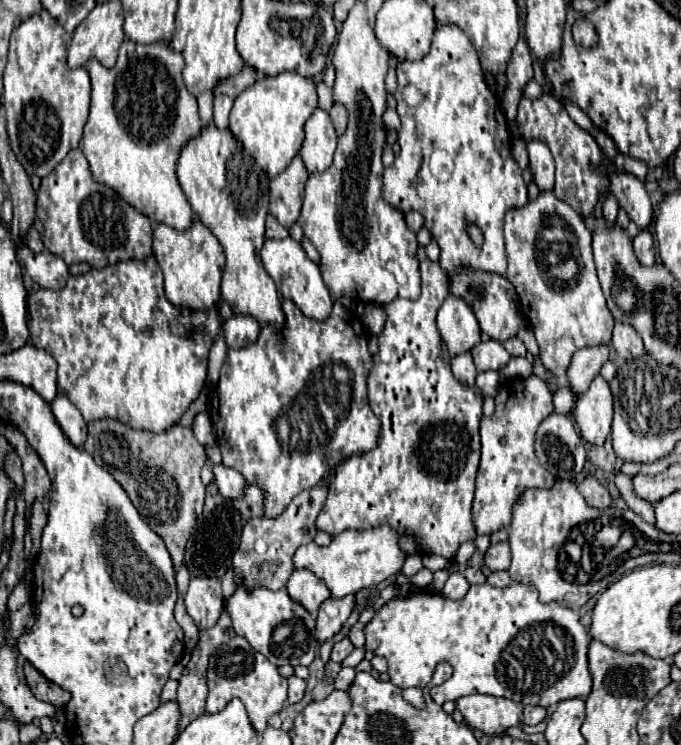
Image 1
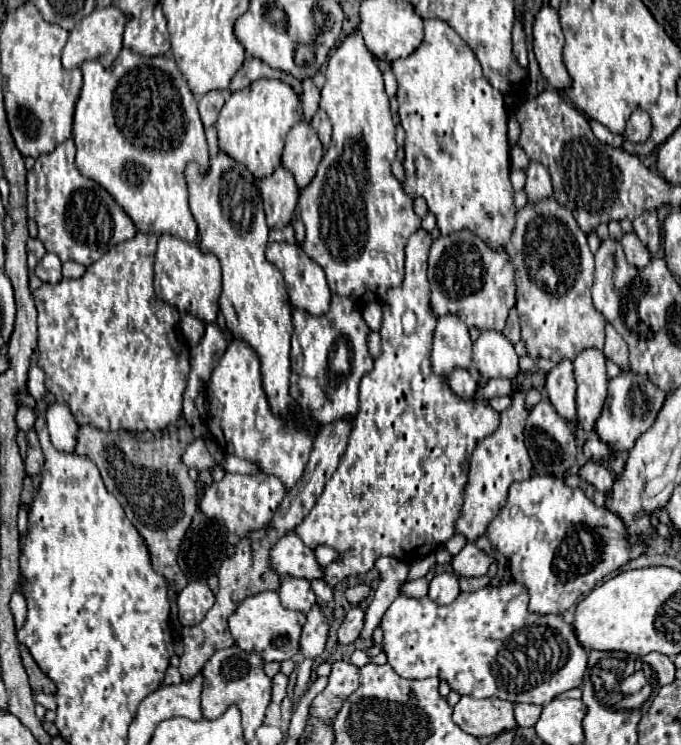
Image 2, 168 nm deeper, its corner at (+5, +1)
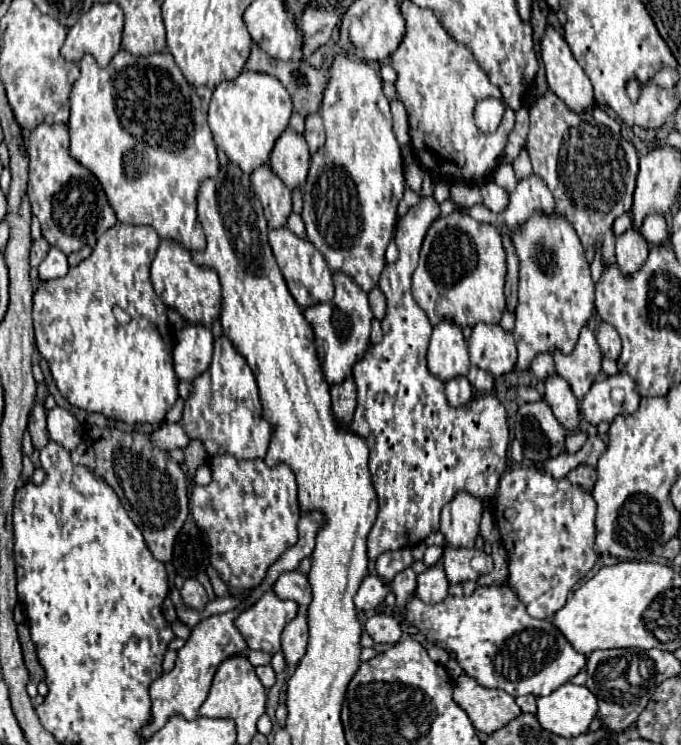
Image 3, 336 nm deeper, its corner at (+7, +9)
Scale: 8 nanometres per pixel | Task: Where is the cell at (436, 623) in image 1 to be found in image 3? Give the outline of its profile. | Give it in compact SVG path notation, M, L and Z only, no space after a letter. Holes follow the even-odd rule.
M489 585L489 587L477 587L473 595L469 597L453 597L447 595L443 601L435 605L423 603L417 595L413 595L405 603L405 611L395 613L397 623L407 623L417 627L427 643L445 649L451 653L457 663L461 665L463 673L473 677L481 687L487 689L503 689L513 697L519 695L549 695L555 691L559 685L567 683L571 677L575 677L583 667L585 667L585 655L573 649L573 645L565 639L565 635L549 621L549 619L535 619L527 613L523 601L513 593L509 585Z

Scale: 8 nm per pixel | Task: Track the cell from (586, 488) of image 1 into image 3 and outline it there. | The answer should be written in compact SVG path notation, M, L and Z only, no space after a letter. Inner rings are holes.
M577 467L573 473L573 483L579 483L583 489L591 491L593 489L593 481L595 481L595 469L591 467Z

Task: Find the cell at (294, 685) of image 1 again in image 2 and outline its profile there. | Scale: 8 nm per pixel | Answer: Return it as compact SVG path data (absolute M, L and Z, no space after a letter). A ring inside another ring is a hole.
M277 673L273 679L271 679L271 687L273 687L273 691L271 691L271 701L273 703L281 703L283 701L283 697L285 697L285 691L287 691L287 675L283 675L283 673Z

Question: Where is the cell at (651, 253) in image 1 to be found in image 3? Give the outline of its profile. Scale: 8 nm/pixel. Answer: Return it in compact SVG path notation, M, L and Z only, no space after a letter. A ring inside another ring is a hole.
M637 229L625 231L621 237L617 237L617 265L623 273L635 273L647 259L649 247L643 235Z

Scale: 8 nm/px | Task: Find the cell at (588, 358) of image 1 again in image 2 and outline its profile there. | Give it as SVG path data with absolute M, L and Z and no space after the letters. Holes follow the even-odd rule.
M561 361L557 363L549 373L547 373L547 383L545 391L559 413L567 423L575 423L575 375L571 369L571 361Z

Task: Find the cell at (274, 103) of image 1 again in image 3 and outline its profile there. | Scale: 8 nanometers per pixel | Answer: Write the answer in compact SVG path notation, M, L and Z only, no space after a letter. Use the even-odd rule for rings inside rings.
M243 71L235 81L225 81L215 87L209 107L209 127L219 149L225 151L231 163L237 163L245 173L269 161L269 153L277 137L287 129L293 113L289 91L267 73Z

